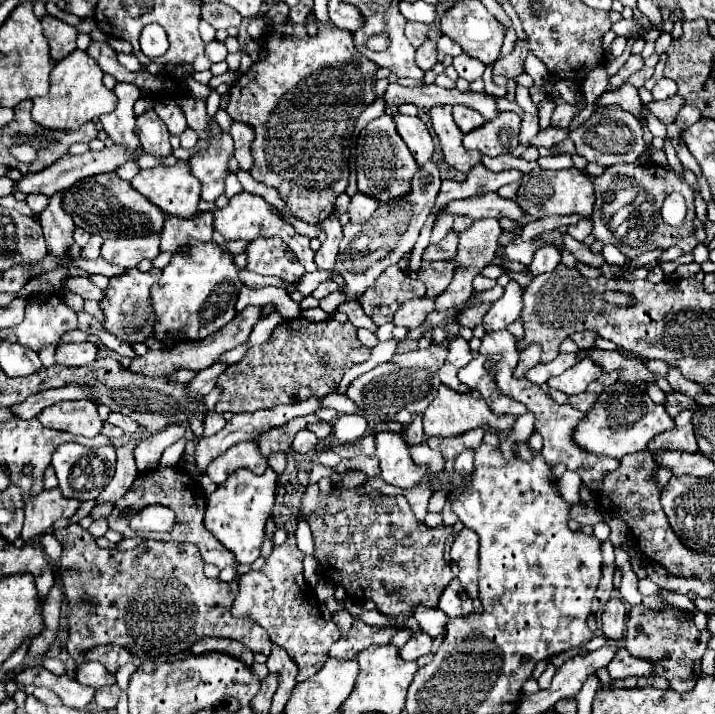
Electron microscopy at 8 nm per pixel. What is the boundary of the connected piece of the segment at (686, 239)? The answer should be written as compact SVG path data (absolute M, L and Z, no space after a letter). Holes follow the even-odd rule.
M641 160L633 164L615 164L605 168L601 176L595 176L595 204L593 204L593 236L603 244L617 246L627 258L635 258L649 250L667 250L671 246L679 246L683 252L691 252L697 246L693 236L693 218L695 218L695 194L687 182L681 182L669 166L657 164L641 164ZM679 192L687 202L687 216L683 224L669 226L661 216L663 200Z

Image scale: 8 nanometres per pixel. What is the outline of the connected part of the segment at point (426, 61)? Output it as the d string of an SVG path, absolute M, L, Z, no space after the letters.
M427 38L419 48L417 48L417 64L423 70L431 70L433 64L437 62L437 42L433 38Z

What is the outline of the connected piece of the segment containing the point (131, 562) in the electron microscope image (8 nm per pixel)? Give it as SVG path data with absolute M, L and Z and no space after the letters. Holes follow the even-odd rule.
M79 524L53 530L53 536L63 546L59 578L71 606L67 608L67 652L75 662L83 662L81 652L99 644L117 644L137 656L153 650L177 654L189 650L203 636L233 638L265 656L271 652L273 644L261 626L231 618L229 610L239 592L237 580L221 582L205 578L201 552L197 552L195 544L147 540L127 552L103 550L95 544L91 532ZM79 594L85 594L87 600L79 600Z

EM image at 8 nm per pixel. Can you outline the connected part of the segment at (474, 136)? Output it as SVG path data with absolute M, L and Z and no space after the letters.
M501 112L481 128L465 134L463 146L467 150L479 150L489 156L509 154L519 144L519 130L521 118L515 112Z

